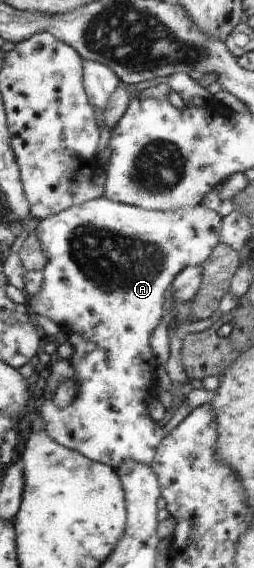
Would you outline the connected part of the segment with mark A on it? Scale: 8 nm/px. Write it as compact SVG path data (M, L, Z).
M97 198L88 200L85 203L70 207L61 214L52 215L51 218L41 220L40 224L33 231L37 234L41 242L42 249L45 251L47 265L43 269L44 282L38 294L34 298L27 298L27 305L35 316L44 315L60 325L69 335L69 343L73 348L70 363L74 367L73 379L76 381L76 398L67 407L57 407L52 401L45 401L40 407L40 417L45 423L45 431L52 436L57 443L64 444L65 447L72 448L91 461L101 462L109 467L118 467L125 460L133 460L142 464L149 464L153 461L157 446L163 437L162 427L159 426L148 412L148 405L156 398L157 391L151 387L157 387L158 381L153 377L153 372L159 366L154 356L150 339L153 330L162 322L164 316L165 302L173 302L172 310L177 322L190 322L192 319L191 302L177 302L172 299L172 283L174 277L187 266L201 265L213 251L213 248L220 242L220 227L222 225L221 215L215 210L210 210L202 204L192 208L178 209L175 211L146 210L139 206L112 202L107 198Z

